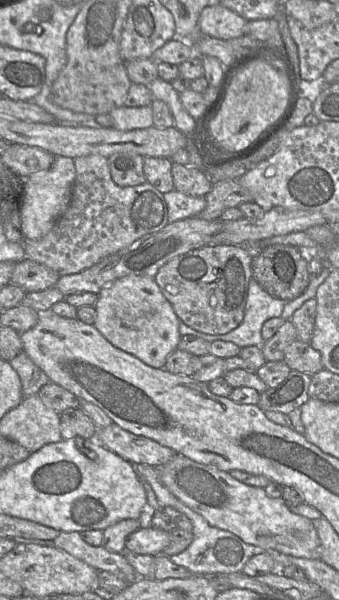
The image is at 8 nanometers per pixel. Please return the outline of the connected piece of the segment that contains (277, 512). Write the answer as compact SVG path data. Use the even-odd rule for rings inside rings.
M175 455L159 468L162 483L189 508L200 514L214 527L229 531L249 545L263 549L273 549L298 558L321 559L321 541L314 522L293 513L282 498L268 496L265 489L247 485L214 466L201 464L183 455Z

